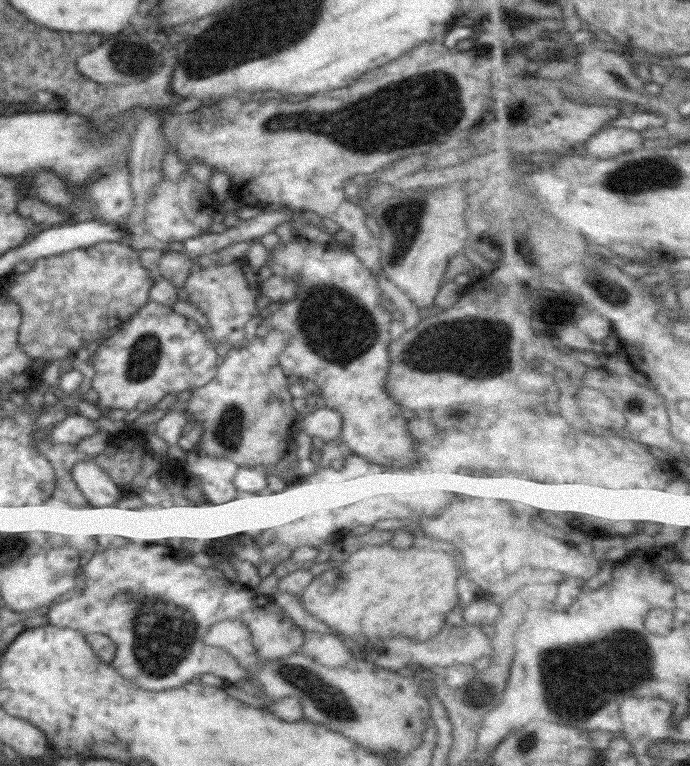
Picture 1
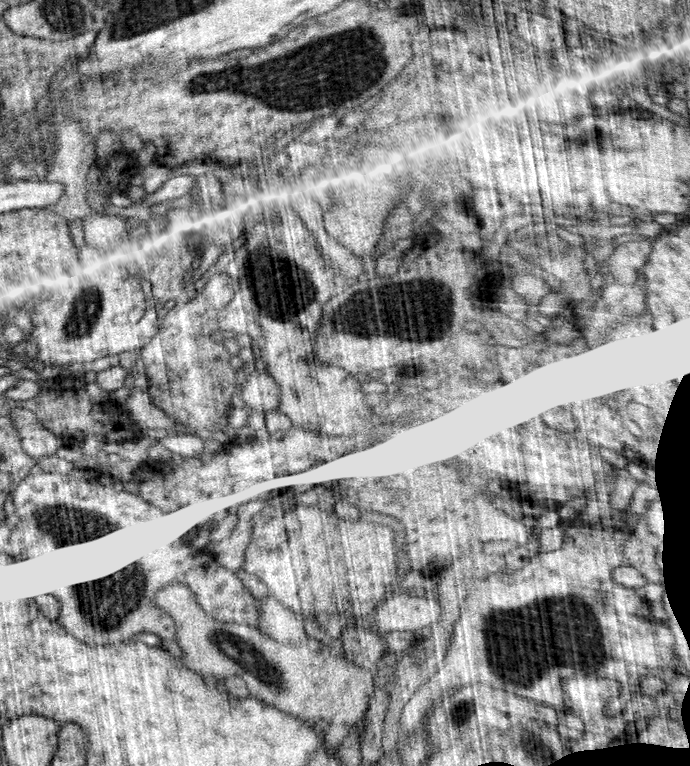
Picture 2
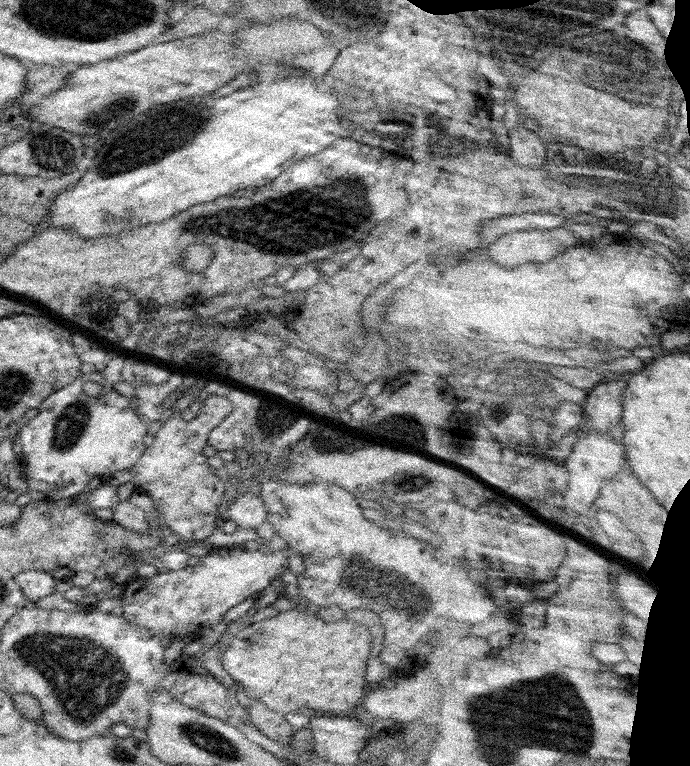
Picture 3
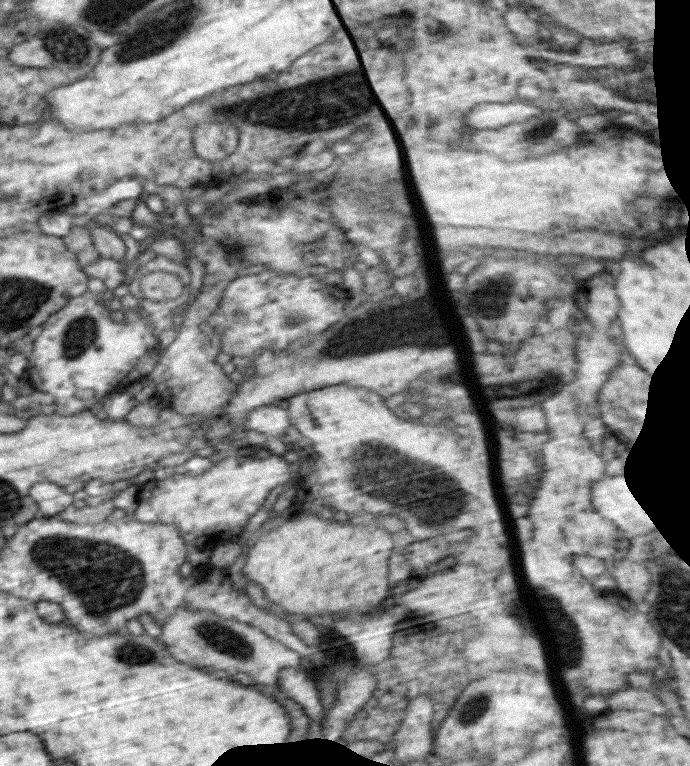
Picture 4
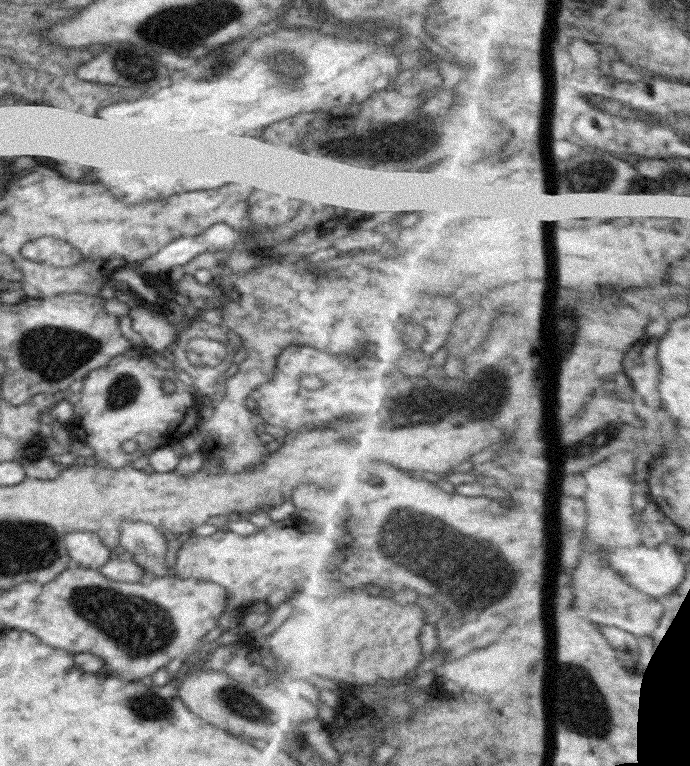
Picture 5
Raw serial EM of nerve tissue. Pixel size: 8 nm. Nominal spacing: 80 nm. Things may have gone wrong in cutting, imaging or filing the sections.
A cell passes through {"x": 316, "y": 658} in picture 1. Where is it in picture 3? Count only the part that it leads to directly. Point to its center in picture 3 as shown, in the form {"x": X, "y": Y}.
{"x": 272, "y": 724}

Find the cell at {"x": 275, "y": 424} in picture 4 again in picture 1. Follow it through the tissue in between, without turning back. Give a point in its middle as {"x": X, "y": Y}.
{"x": 325, "y": 423}

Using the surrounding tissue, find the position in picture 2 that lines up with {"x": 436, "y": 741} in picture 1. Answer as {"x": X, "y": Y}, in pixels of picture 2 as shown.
{"x": 376, "y": 707}

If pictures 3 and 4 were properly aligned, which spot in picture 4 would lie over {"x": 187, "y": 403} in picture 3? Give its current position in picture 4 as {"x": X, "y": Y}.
{"x": 200, "y": 313}

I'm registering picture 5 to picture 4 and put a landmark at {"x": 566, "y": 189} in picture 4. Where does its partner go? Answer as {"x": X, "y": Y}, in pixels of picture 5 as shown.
{"x": 620, "y": 250}

